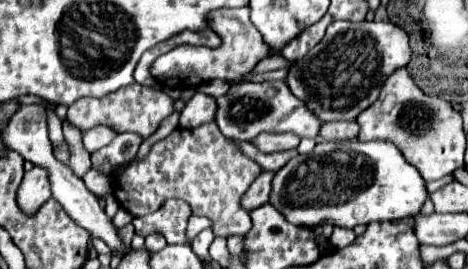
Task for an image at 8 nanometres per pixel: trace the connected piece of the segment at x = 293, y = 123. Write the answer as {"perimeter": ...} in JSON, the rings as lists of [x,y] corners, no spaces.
{"perimeter":[[[285,81],[239,83],[229,87],[223,97],[217,97],[215,123],[227,139],[235,141],[251,141],[259,133],[295,133],[299,137],[315,139],[321,129],[321,121],[289,91]]]}

